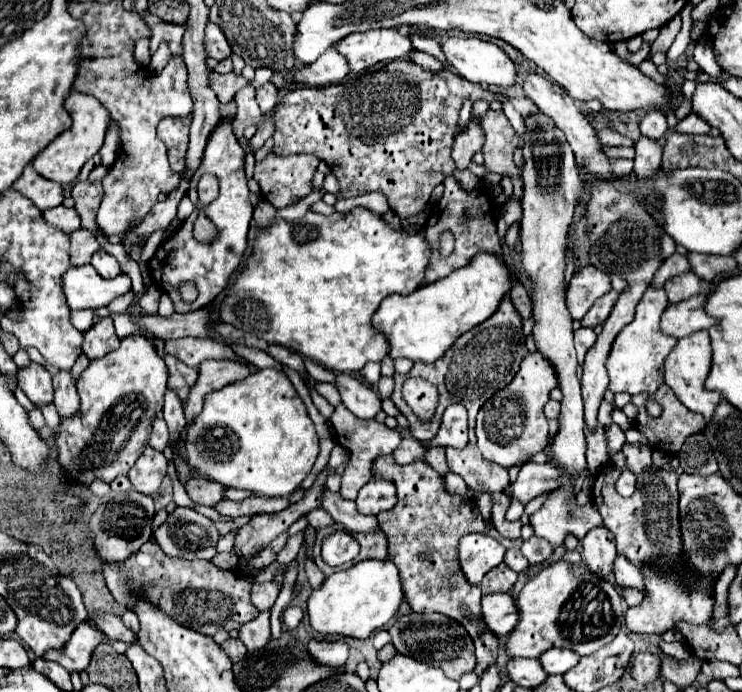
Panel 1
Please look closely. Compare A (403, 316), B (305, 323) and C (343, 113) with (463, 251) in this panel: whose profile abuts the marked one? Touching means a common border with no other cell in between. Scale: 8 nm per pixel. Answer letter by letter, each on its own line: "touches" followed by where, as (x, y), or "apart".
A: touches (465, 264)
B: touches (430, 255)
C: touches (459, 184)

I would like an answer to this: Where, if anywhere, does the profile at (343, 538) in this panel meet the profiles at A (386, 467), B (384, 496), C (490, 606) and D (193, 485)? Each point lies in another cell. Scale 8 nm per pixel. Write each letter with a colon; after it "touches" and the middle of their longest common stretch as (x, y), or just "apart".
A: apart
B: apart
C: apart
D: apart

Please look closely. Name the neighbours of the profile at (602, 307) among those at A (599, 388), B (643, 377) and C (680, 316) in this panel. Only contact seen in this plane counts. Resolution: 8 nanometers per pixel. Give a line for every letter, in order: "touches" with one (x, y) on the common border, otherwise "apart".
A: touches (611, 310)
B: apart
C: apart

